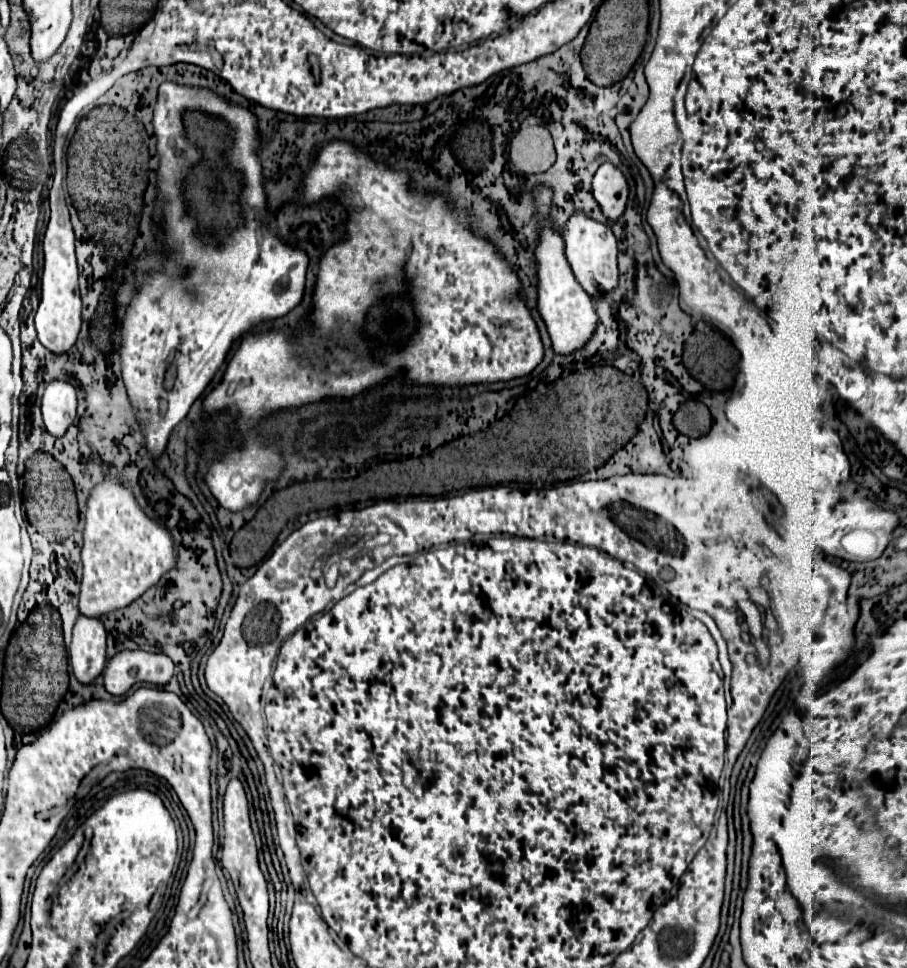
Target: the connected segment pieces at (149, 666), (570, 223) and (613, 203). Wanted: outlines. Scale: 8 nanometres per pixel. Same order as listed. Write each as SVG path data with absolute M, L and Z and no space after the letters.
M123 650L107 658L103 682L109 694L123 696L137 682L165 686L173 674L175 664L163 652L155 654L145 650Z
M575 210L569 220L565 222L563 228L563 238L565 238L565 254L567 260L575 272L575 278L579 280L579 284L583 286L583 290L591 296L597 296L601 292L613 290L617 286L617 240L613 236L613 230L603 224L597 222L593 218L589 218L583 210Z
M605 160L593 178L593 196L599 202L605 216L617 220L625 210L627 194L629 186L625 174L615 164Z

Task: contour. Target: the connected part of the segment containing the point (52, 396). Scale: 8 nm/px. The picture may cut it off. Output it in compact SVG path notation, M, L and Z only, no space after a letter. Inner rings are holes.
M51 380L41 400L45 428L57 438L63 436L65 430L75 420L75 408L77 408L75 386L67 380Z

